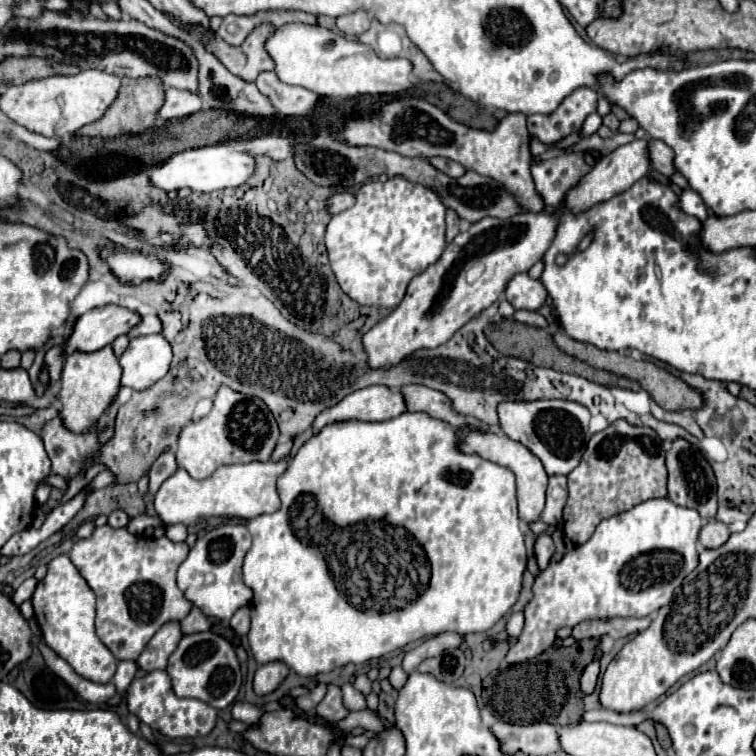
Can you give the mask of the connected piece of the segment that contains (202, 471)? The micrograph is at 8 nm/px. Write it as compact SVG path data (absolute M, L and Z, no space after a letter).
M221 387L213 409L201 421L189 423L179 435L177 465L193 479L205 479L221 465L269 461L279 439L279 427L267 405L257 397L247 397L229 387Z

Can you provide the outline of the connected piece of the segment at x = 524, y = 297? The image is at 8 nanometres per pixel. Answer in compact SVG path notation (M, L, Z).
M521 273L509 281L505 297L515 309L539 311L545 305L547 289L539 279L531 279L527 273Z

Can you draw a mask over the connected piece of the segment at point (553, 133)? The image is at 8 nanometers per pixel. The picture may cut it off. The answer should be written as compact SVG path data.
M589 87L575 89L549 115L533 114L527 117L530 135L541 143L557 143L563 137L581 129L585 117L597 109L597 91Z

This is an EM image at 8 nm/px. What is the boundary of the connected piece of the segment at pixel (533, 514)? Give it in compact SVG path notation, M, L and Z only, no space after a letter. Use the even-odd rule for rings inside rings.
M473 431L469 435L465 435L461 449L465 453L477 453L493 463L499 463L501 467L507 467L509 471L513 471L513 475L517 477L517 499L519 499L519 517L525 523L535 523L541 519L543 507L545 507L545 491L547 491L547 473L543 469L543 465L539 463L539 459L535 459L535 455L531 455L531 451L527 451L521 443L511 441L509 437L501 437L495 435L491 431L479 433Z

